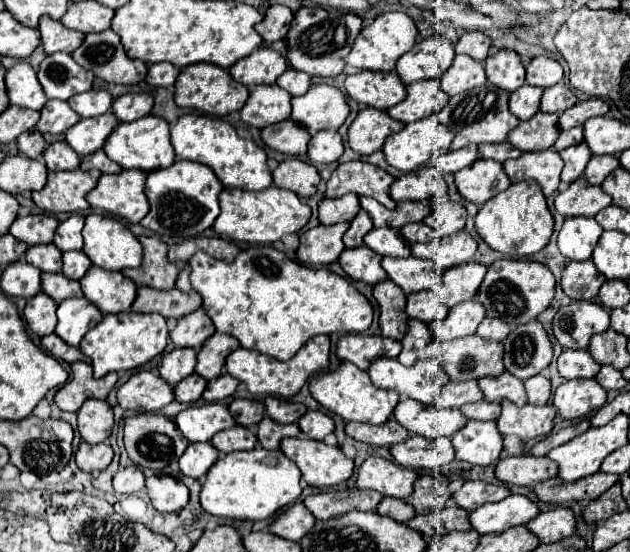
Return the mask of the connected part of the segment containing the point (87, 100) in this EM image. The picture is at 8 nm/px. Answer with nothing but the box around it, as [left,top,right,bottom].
[69,90,113,118]

